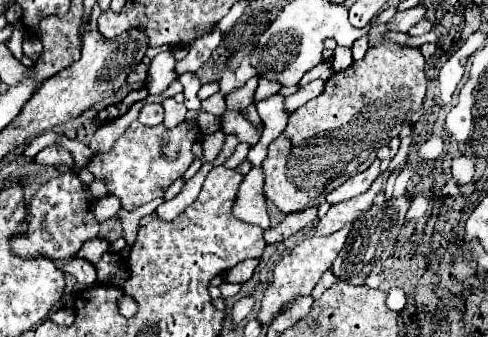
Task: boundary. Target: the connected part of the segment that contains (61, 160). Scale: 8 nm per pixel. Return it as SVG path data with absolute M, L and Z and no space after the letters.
M49 146L49 148L41 150L41 152L39 152L37 156L35 156L35 162L50 166L65 165L70 170L77 169L77 165L75 164L71 153L68 150L61 150L61 148L53 148L53 146Z

